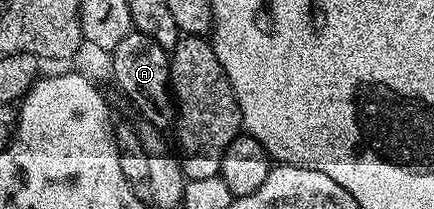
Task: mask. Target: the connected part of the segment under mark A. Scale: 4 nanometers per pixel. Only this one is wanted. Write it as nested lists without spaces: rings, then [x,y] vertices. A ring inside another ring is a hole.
[[[132,30],[117,42],[111,51],[111,76],[115,84],[131,99],[131,104],[143,115],[148,124],[155,125],[160,130],[174,125],[177,120],[177,105],[175,91],[171,88],[171,57],[168,49],[153,42],[151,36]]]

